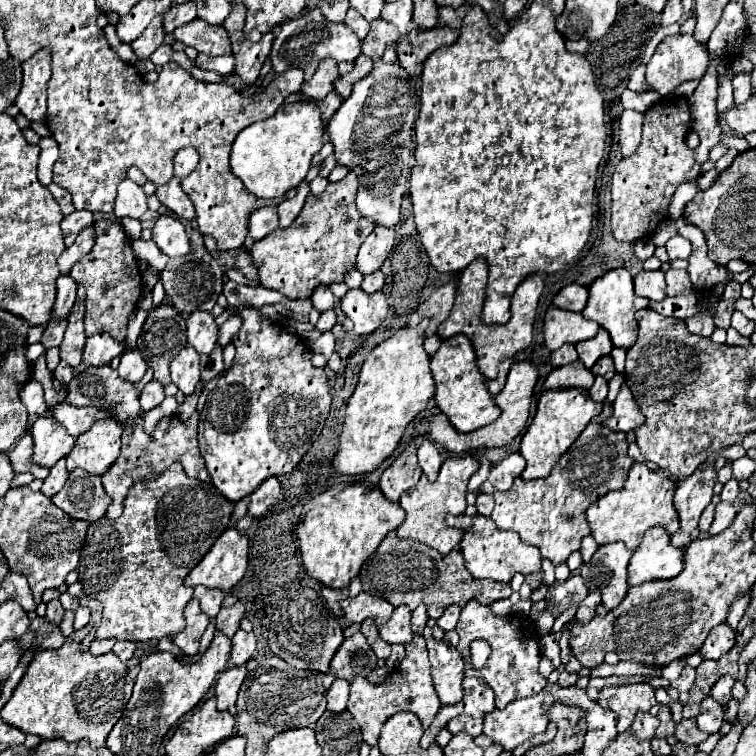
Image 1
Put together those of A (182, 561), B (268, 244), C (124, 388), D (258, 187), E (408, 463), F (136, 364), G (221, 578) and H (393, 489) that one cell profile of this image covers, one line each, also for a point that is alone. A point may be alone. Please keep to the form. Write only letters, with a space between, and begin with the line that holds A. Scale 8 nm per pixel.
A
B
C
D
E H
F
G

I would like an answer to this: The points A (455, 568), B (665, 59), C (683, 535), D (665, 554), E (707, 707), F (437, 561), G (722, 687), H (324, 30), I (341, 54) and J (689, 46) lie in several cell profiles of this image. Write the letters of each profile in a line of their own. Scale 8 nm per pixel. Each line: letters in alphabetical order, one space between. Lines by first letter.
A F
B J
C
D
E
G
H I

